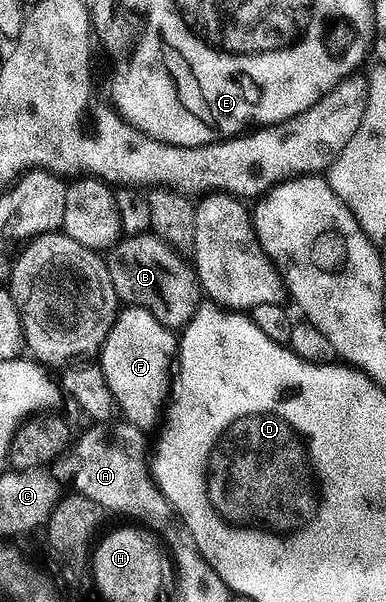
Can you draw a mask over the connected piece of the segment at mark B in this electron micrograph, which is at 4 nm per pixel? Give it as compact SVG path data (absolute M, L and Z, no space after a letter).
M150 232L124 236L111 247L106 259L120 303L145 308L161 324L172 328L186 326L194 316L201 301L199 277L195 275L194 265L165 240Z

